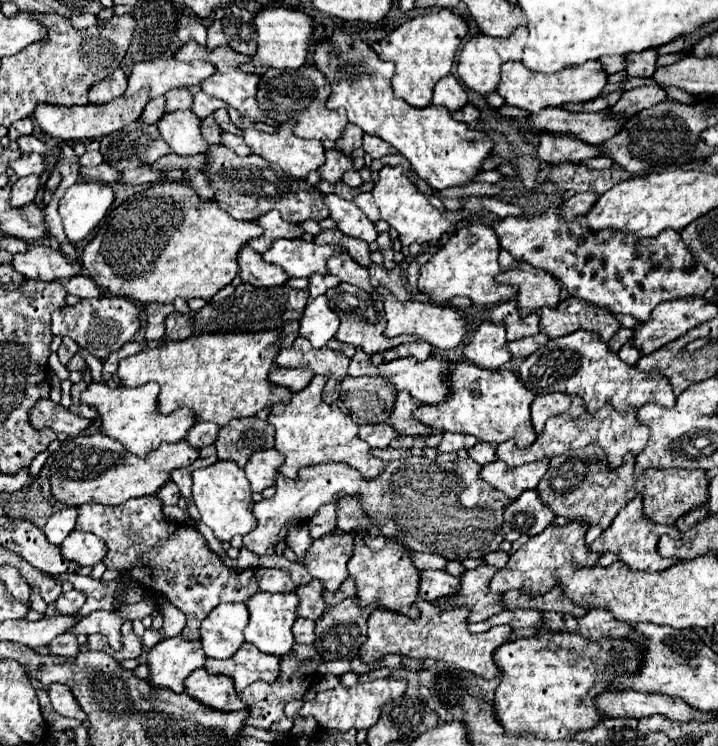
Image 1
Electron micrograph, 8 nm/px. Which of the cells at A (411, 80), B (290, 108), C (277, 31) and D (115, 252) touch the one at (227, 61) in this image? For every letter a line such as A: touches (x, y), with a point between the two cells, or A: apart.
A: apart
B: touches (258, 103)
C: touches (246, 71)
D: apart

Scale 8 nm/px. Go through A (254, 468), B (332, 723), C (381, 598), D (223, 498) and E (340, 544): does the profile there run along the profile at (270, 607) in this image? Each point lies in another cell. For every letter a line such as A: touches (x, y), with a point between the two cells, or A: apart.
A: apart
B: apart
C: apart
D: apart
E: apart

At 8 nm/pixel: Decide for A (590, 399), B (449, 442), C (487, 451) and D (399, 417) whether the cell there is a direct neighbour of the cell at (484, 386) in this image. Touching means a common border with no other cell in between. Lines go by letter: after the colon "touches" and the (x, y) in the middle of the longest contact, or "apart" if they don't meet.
A: touches (524, 385)
B: touches (462, 433)
C: touches (487, 442)
D: touches (419, 420)

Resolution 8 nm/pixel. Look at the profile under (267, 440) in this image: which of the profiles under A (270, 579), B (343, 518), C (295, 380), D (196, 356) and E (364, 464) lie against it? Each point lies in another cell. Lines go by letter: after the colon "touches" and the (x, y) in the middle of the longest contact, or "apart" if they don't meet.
A: apart
B: apart
C: apart
D: touches (237, 418)
E: touches (273, 432)

